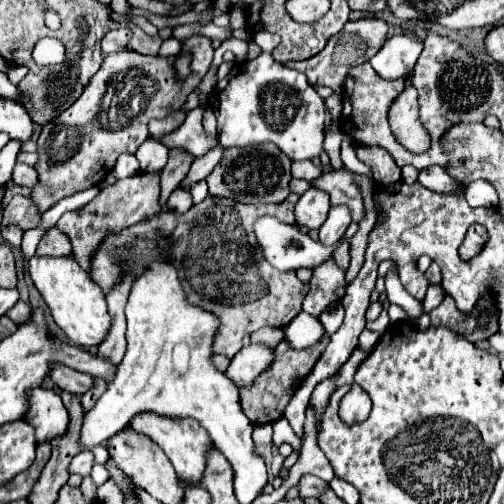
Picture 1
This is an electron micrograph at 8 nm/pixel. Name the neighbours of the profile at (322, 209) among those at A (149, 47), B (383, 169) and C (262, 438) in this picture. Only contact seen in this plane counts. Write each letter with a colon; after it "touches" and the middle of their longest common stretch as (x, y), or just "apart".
A: apart
B: apart
C: apart

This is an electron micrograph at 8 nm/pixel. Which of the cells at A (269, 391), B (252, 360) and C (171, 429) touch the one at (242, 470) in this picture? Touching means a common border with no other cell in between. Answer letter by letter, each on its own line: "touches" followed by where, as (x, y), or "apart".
A: touches (242, 409)
B: touches (232, 380)
C: touches (178, 417)

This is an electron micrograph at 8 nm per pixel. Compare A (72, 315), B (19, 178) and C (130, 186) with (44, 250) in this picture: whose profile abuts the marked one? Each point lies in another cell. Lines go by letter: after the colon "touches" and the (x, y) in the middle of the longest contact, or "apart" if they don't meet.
A: touches (52, 256)
B: apart
C: touches (67, 238)

